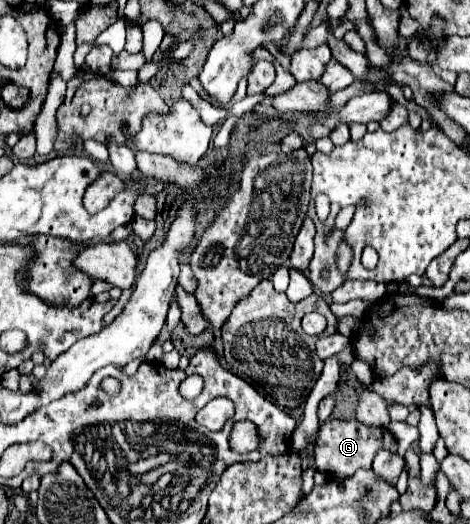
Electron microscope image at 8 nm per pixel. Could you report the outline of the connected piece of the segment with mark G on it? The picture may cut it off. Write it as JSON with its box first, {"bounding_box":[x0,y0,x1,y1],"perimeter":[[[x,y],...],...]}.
{"bounding_box":[315,419,397,479],"perimeter":[[[329,419],[319,429],[319,437],[315,443],[315,465],[319,471],[333,471],[335,477],[343,479],[347,475],[353,475],[359,467],[371,467],[371,461],[379,449],[397,451],[397,441],[387,429],[369,427],[357,419]]]}

